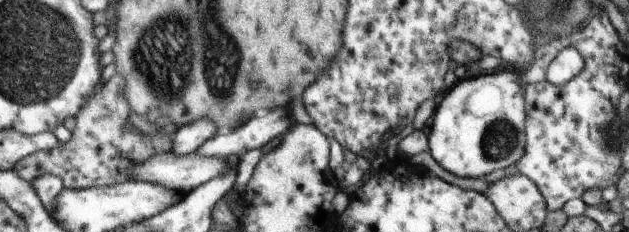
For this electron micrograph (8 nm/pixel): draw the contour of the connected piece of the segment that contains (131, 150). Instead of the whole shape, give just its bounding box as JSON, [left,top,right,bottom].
[22,74,172,189]

